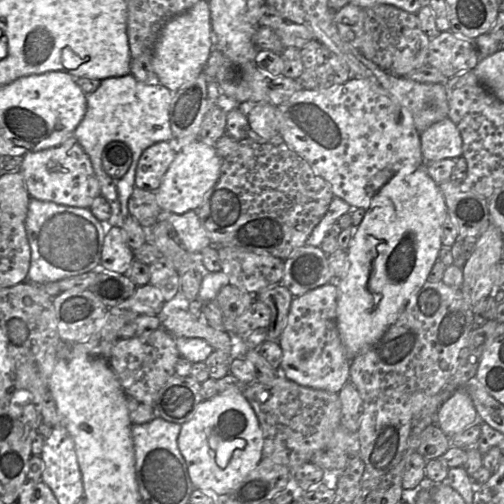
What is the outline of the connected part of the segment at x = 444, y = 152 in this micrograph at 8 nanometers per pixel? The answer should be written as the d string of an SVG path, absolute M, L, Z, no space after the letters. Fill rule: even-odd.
M446 117L420 133L421 152L425 162L462 156L462 137L456 124Z

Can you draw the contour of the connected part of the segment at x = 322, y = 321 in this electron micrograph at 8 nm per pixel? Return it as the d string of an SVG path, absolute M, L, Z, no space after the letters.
M335 281L294 297L278 341L282 350L279 369L285 377L299 385L331 393L338 393L350 378L350 359L337 327L337 297Z

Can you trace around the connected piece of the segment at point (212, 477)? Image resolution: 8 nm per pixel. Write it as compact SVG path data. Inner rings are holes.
M243 391L201 402L193 416L181 425L178 448L196 490L224 496L237 487L263 458L263 432Z

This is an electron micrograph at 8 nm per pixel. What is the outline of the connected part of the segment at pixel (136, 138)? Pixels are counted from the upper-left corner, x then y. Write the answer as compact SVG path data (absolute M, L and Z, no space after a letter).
M128 74L103 79L93 93L87 94L86 113L75 129L74 135L90 158L101 195L110 204L111 216L107 226L121 229L124 218L121 215L117 195L117 181L110 178L102 166L103 149L112 141L124 142L132 152L131 165L138 165L140 156L148 147L157 142L169 142L173 139L170 127L170 104L174 93L161 84L145 84Z

